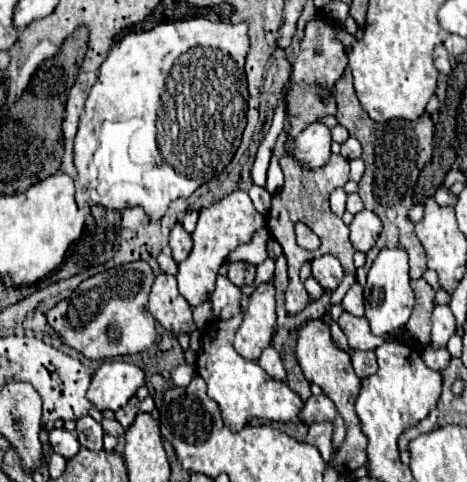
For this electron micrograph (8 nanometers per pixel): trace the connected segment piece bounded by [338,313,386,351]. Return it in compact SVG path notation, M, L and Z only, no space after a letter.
M342 313L338 319L338 325L344 331L344 335L348 337L348 345L352 349L362 349L362 351L372 349L374 351L376 347L380 347L386 341L386 337L372 335L366 317L354 317L350 313Z

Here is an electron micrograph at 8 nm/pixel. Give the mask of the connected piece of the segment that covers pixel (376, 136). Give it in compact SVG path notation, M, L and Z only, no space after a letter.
M346 67L342 79L336 83L336 103L338 103L338 113L336 119L342 127L348 129L350 137L356 137L362 145L362 161L366 163L366 173L360 179L360 191L358 195L364 201L364 207L372 213L378 215L382 221L382 233L376 245L366 253L366 265L356 271L356 280L363 287L366 285L368 269L380 249L388 245L400 245L406 249L410 255L410 277L420 279L424 275L426 267L426 251L422 243L418 241L414 233L414 223L408 217L408 211L412 207L412 189L416 185L420 169L432 159L432 149L434 149L434 125L428 113L422 113L416 121L386 121L386 123L376 123L368 117L368 113L362 109L354 85L352 85L351 69Z

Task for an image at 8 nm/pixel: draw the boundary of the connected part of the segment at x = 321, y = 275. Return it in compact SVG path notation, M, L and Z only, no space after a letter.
M324 255L324 257L318 257L318 259L312 261L310 277L316 279L322 285L322 289L334 291L340 285L340 281L344 277L344 271L342 271L340 261L336 261L336 257Z

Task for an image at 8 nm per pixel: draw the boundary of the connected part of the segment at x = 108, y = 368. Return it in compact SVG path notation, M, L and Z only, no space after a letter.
M106 361L92 377L88 399L100 409L120 409L146 383L140 367L126 361Z

